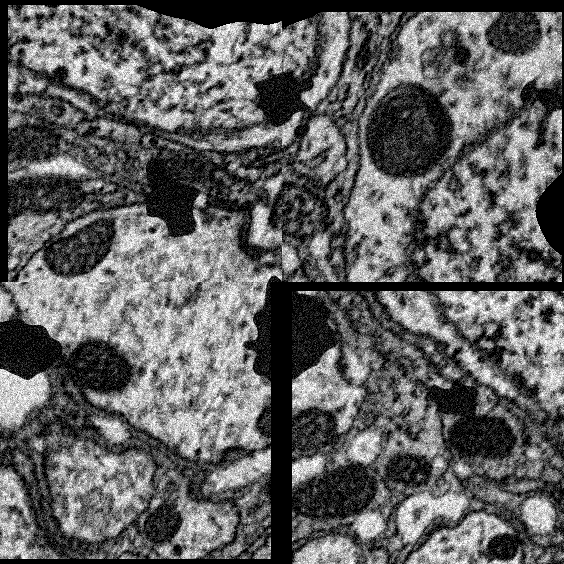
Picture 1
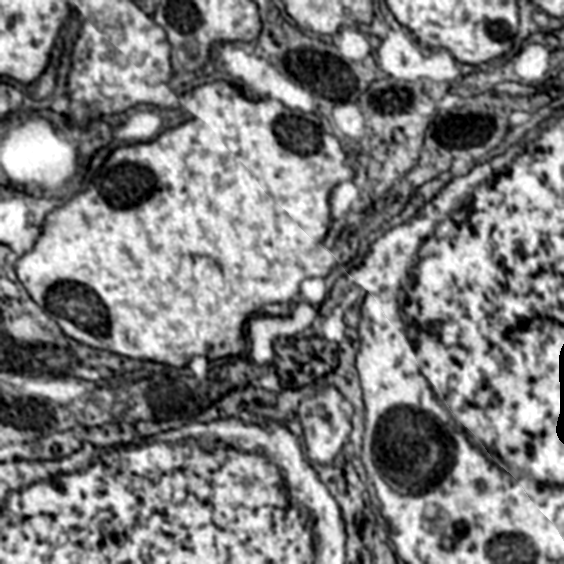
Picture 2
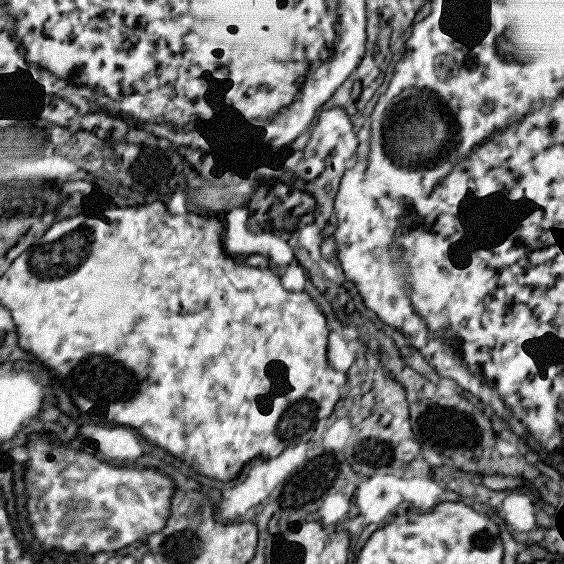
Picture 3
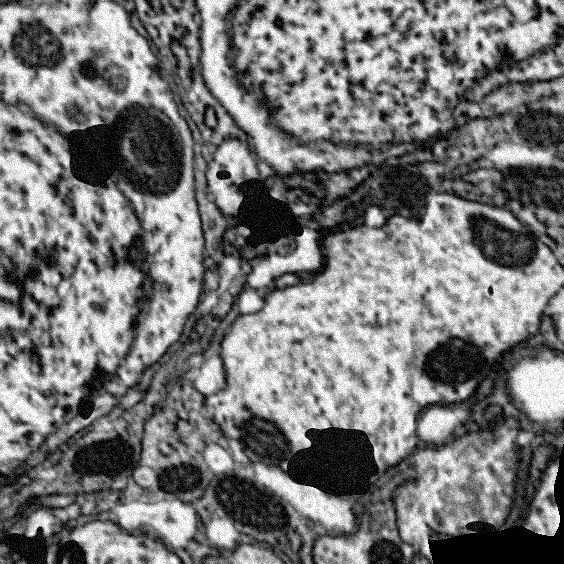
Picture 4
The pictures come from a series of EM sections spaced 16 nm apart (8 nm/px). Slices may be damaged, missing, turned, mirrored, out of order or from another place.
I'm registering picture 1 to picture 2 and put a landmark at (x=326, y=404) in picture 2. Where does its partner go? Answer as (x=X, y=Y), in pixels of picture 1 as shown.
(x=320, y=170)

